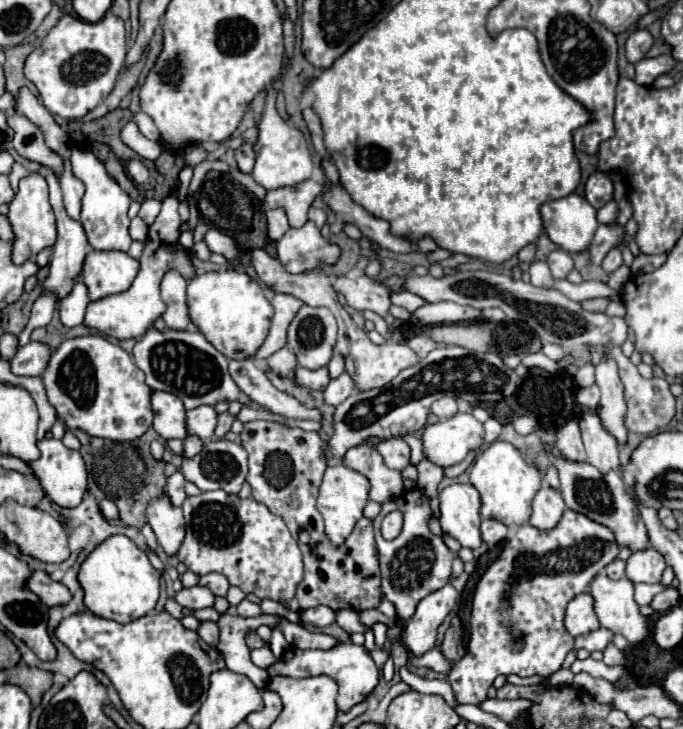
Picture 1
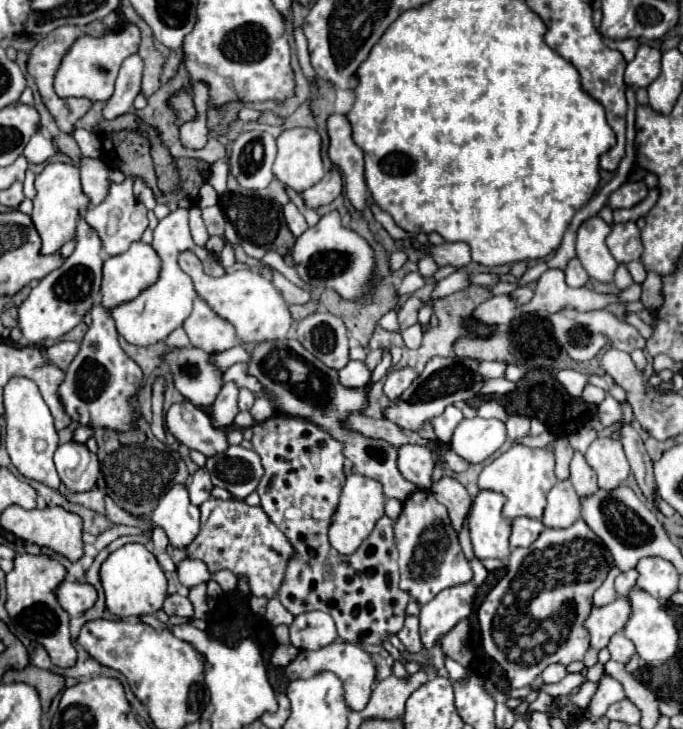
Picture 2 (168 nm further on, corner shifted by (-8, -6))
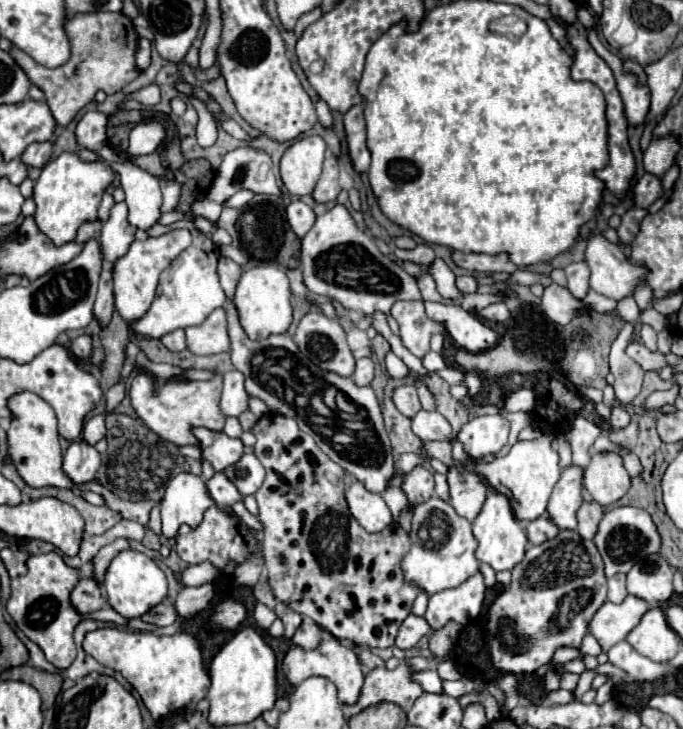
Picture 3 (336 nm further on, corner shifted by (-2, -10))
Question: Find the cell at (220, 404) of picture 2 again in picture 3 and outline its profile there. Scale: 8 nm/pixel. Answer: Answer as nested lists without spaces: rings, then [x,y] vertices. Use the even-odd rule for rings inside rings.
[[[240,371],[224,373],[224,389],[222,389],[222,413],[226,417],[238,417],[240,413],[248,411],[250,395],[244,389],[244,375]]]

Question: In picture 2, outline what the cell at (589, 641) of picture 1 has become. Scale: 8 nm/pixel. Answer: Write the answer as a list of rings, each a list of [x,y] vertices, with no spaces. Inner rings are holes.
[[[616,633],[610,643],[608,643],[608,651],[612,655],[614,661],[620,661],[620,663],[628,663],[628,659],[636,653],[636,649],[632,647],[632,641],[626,639],[622,633]]]

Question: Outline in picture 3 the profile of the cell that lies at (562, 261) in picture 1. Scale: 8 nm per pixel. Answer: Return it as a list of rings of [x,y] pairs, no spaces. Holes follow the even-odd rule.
[[[584,261],[580,263],[570,263],[566,269],[566,277],[568,277],[568,291],[576,297],[576,299],[584,299],[590,285],[588,285],[588,279],[590,279],[590,269]]]

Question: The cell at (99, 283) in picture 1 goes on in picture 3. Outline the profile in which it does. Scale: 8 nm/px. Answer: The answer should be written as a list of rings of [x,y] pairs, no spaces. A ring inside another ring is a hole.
[[[174,229],[160,237],[148,237],[146,241],[134,241],[124,257],[120,257],[114,265],[114,299],[116,299],[116,311],[126,321],[138,321],[152,305],[158,277],[160,273],[180,255],[182,249],[190,245],[190,231],[188,229]]]

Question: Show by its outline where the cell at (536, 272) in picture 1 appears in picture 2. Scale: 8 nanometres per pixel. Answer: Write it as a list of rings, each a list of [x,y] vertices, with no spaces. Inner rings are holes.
[[[548,269],[536,281],[536,293],[528,305],[522,305],[526,313],[552,313],[560,311],[560,307],[572,307],[580,311],[590,309],[604,309],[614,301],[638,301],[642,297],[642,285],[632,283],[628,289],[620,291],[618,295],[610,293],[596,293],[588,289],[572,289],[564,283],[562,269]]]

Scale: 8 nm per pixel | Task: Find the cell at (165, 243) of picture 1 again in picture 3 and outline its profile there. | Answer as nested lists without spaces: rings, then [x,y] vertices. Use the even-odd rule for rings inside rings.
[[[178,221],[172,225],[156,223],[154,227],[148,229],[148,235],[158,237],[158,235],[164,235],[166,231],[172,231],[178,227],[186,227],[192,233],[192,243],[162,271],[160,283],[158,283],[158,293],[156,293],[156,299],[154,299],[150,311],[142,319],[138,319],[138,323],[130,323],[130,327],[136,333],[146,335],[146,337],[162,337],[174,329],[186,329],[192,325],[200,325],[214,309],[222,307],[226,301],[224,291],[218,281],[218,271],[216,271],[220,253],[216,249],[216,245],[204,233],[200,233],[190,221]],[[162,287],[166,287],[166,293],[162,293]]]

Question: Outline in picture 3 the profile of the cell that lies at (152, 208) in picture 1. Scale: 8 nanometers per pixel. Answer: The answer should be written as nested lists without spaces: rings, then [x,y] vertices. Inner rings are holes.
[[[160,177],[160,185],[162,185],[162,193],[164,193],[164,205],[162,211],[176,211],[178,207],[178,199],[180,199],[180,183],[176,179],[168,179],[168,177]]]

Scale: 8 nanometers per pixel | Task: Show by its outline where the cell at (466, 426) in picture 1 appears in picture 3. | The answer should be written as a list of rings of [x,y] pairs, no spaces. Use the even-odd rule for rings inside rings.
[[[484,415],[484,417],[474,417],[470,419],[458,433],[458,441],[464,443],[464,449],[472,459],[480,459],[488,453],[498,453],[506,443],[508,443],[508,433],[510,433],[510,423],[502,415]]]

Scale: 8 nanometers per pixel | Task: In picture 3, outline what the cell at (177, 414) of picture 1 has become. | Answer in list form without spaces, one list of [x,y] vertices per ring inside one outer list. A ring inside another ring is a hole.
[[[194,429],[194,435],[200,441],[204,459],[210,461],[218,473],[238,463],[240,457],[244,455],[244,443],[240,439],[228,437],[224,431]]]

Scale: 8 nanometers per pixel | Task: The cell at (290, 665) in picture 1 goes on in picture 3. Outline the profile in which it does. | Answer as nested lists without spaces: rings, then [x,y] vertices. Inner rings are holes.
[[[324,639],[316,649],[312,651],[304,651],[302,647],[292,647],[286,657],[284,657],[284,663],[282,663],[282,671],[286,675],[286,679],[292,683],[292,685],[298,685],[302,683],[304,679],[312,677],[312,675],[320,675],[320,677],[326,677],[330,679],[336,687],[338,687],[338,697],[342,703],[356,703],[358,701],[358,695],[360,695],[360,689],[362,689],[362,679],[364,679],[364,673],[360,669],[360,659],[358,655],[348,649],[348,647],[342,647],[338,641],[332,641],[332,639]]]

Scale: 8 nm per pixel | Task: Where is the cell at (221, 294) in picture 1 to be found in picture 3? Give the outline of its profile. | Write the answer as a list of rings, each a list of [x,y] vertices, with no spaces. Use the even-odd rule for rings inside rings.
[[[258,265],[242,273],[236,287],[234,303],[238,307],[240,323],[250,339],[266,339],[272,333],[286,333],[292,323],[292,291],[286,277],[286,269],[280,265]]]

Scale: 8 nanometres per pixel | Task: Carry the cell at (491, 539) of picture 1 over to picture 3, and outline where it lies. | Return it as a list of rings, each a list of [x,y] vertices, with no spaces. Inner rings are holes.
[[[548,515],[546,517],[538,517],[538,519],[530,521],[530,523],[526,523],[526,533],[530,535],[530,541],[534,545],[540,545],[540,543],[544,543],[548,539],[554,539],[558,535],[558,531],[560,529],[550,521]]]

